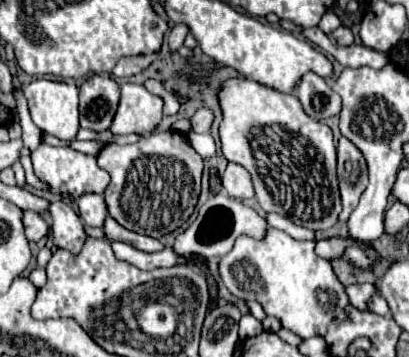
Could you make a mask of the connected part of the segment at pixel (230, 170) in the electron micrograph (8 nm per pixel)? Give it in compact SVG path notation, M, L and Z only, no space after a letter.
M237 163L227 165L225 175L223 175L223 189L227 191L229 197L235 197L235 199L251 199L251 197L255 197L249 171L245 167L237 165Z

